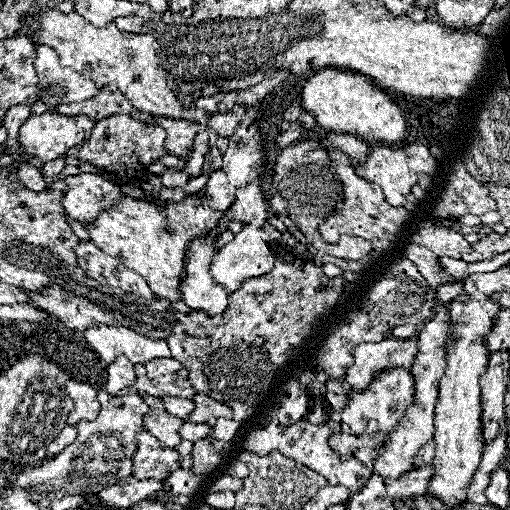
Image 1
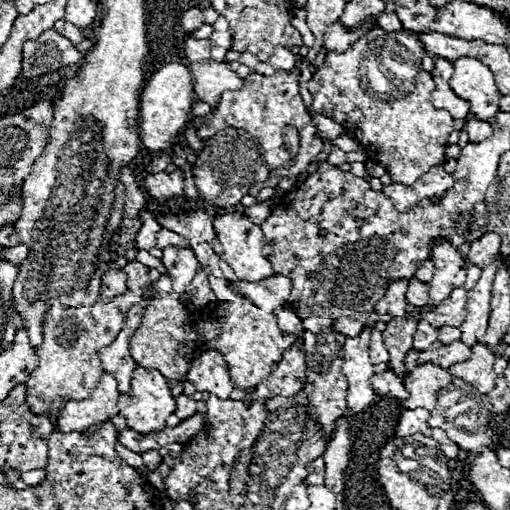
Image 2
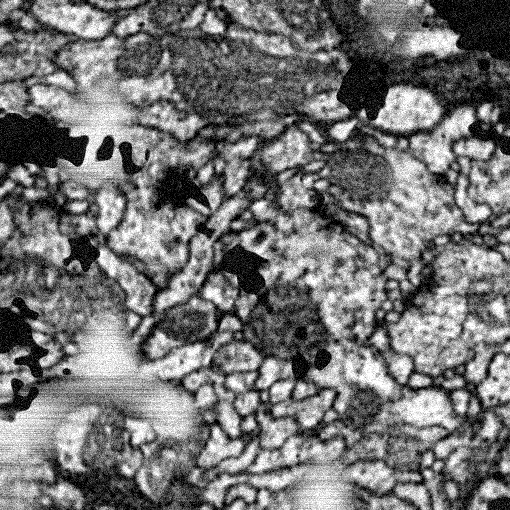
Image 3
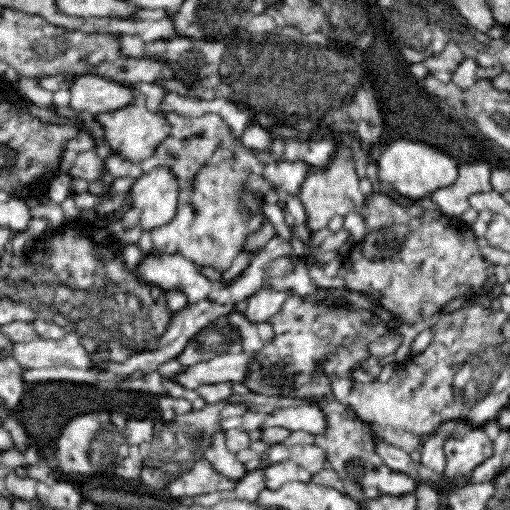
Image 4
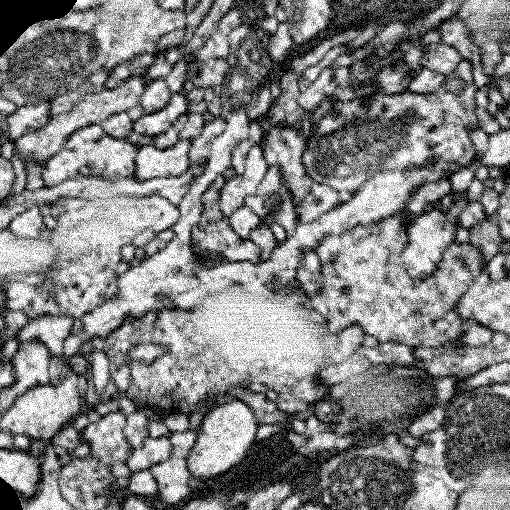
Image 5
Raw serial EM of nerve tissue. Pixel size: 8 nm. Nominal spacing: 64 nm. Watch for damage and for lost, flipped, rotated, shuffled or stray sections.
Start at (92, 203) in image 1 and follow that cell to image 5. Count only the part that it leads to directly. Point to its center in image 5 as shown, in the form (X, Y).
(430, 234)

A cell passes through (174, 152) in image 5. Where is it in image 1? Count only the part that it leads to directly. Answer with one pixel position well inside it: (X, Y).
(206, 408)

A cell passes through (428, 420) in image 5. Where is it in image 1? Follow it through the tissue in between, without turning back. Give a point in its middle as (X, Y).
(181, 0)

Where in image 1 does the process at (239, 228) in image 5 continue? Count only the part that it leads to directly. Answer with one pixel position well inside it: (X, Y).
(201, 293)

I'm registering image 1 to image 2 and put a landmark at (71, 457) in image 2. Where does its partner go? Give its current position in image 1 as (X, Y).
(6, 61)

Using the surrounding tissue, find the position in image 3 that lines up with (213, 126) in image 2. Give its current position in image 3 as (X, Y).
(387, 153)

